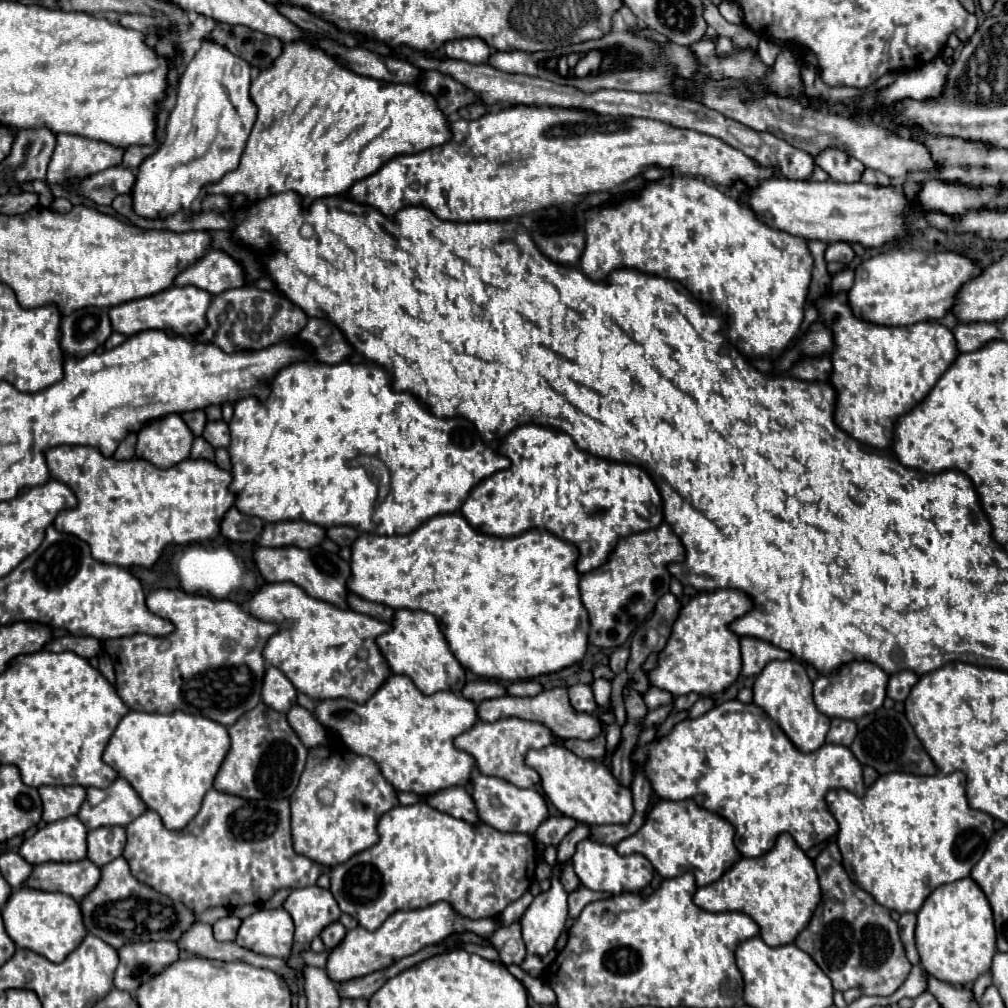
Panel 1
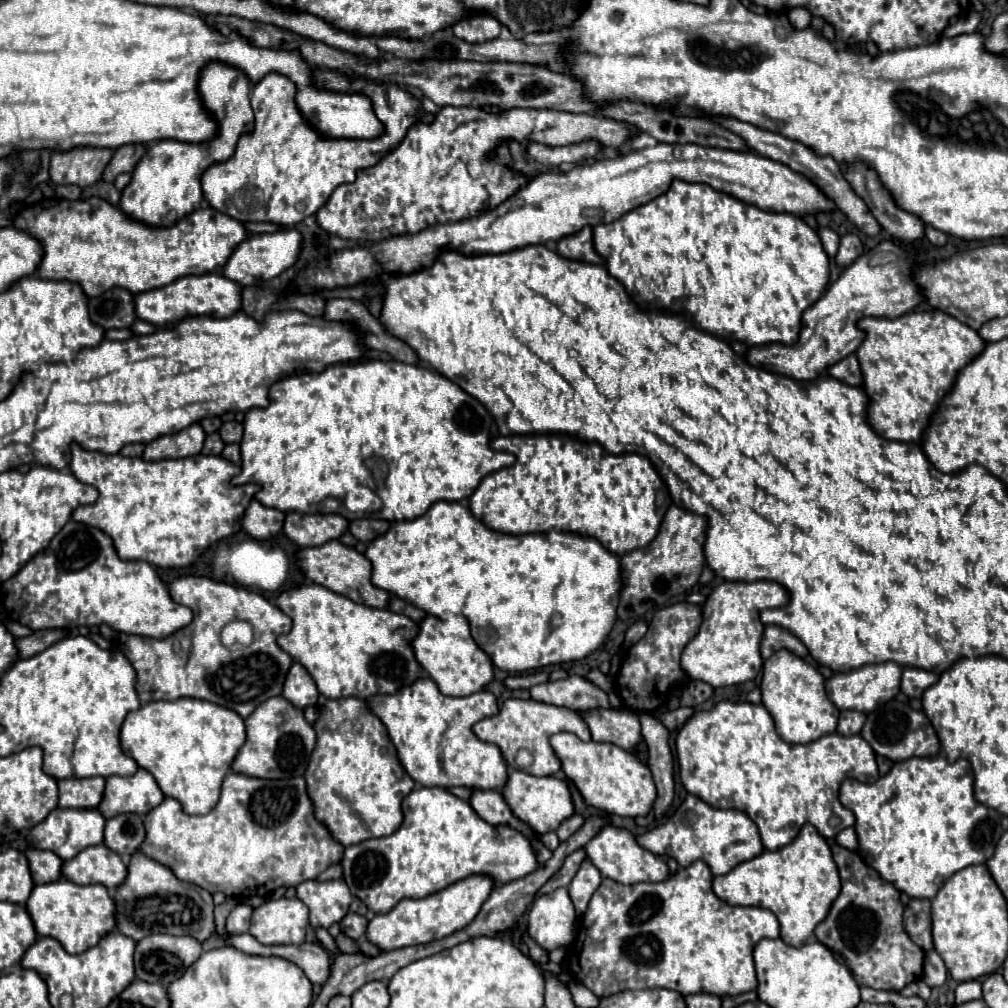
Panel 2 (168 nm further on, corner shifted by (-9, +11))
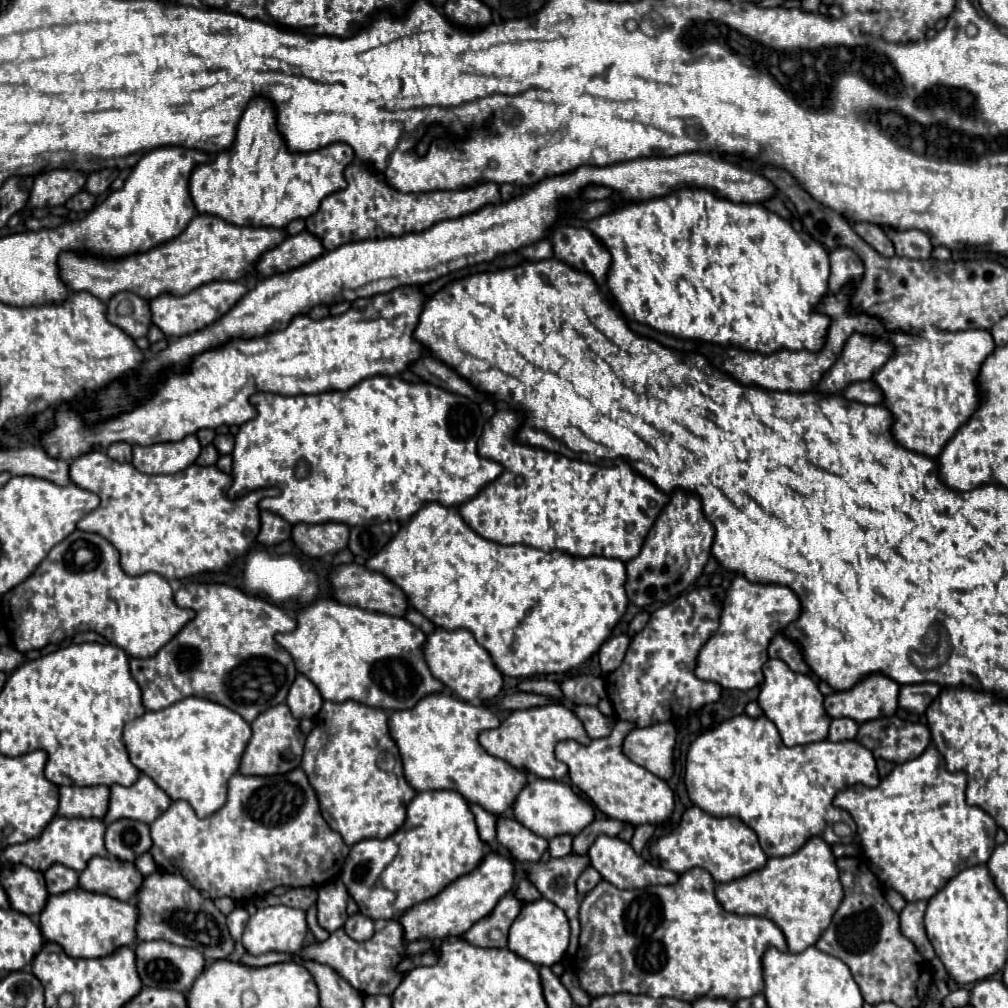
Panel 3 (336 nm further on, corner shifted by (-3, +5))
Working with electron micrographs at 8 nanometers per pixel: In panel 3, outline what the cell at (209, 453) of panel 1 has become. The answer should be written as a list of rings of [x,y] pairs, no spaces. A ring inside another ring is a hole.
[[[207,444],[207,446],[201,450],[201,454],[199,454],[199,458],[197,458],[195,462],[201,464],[201,466],[209,466],[209,464],[215,464],[217,458],[219,458],[217,448],[215,448],[213,444]]]

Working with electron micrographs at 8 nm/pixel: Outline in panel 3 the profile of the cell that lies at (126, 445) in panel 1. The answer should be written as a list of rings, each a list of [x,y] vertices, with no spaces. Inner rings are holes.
[[[117,442],[117,444],[111,444],[107,448],[107,456],[117,460],[117,462],[131,462],[133,454],[131,454],[131,446],[125,444],[125,442]]]

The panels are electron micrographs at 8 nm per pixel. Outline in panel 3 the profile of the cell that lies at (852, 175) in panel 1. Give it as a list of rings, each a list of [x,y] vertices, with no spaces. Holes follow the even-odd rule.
[[[883,226],[883,232],[889,236],[889,240],[895,246],[895,254],[897,256],[905,256],[905,258],[919,258],[919,260],[927,260],[931,254],[931,242],[929,236],[921,230],[895,230],[889,226]]]

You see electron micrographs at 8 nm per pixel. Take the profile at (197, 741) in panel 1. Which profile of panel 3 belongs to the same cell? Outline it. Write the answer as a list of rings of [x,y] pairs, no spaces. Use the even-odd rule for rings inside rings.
[[[189,696],[181,702],[175,702],[163,710],[157,712],[145,712],[143,716],[131,720],[125,724],[123,730],[123,742],[129,752],[129,760],[139,772],[147,774],[171,800],[185,800],[191,804],[195,814],[199,818],[207,818],[213,812],[217,812],[227,798],[227,780],[237,772],[241,754],[251,738],[249,724],[233,710],[205,700]]]

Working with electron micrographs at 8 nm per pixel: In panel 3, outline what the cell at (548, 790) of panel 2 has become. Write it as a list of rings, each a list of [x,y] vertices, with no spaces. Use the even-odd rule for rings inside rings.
[[[529,780],[513,802],[513,816],[517,822],[527,826],[541,838],[555,838],[559,834],[579,834],[585,826],[593,822],[593,808],[581,800],[571,786],[555,780]]]

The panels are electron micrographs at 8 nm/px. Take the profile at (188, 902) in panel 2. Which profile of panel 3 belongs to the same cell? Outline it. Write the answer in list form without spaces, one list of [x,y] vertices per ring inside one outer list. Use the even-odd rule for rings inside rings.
[[[153,872],[143,878],[135,896],[137,900],[137,940],[167,940],[179,946],[199,950],[207,960],[221,960],[233,952],[233,940],[225,926],[225,916],[215,908],[213,900],[205,900],[189,886],[183,876]]]

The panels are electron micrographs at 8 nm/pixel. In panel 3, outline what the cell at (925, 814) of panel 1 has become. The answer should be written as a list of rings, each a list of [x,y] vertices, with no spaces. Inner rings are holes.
[[[931,744],[919,758],[895,766],[891,774],[881,780],[879,786],[867,788],[863,784],[855,784],[847,790],[841,790],[835,796],[833,804],[847,810],[853,816],[857,824],[857,836],[863,846],[863,854],[873,874],[885,886],[897,890],[907,902],[917,902],[929,900],[961,870],[977,864],[987,864],[995,848],[997,824],[981,808],[969,806],[965,802],[965,786],[967,774],[949,772],[939,750]]]

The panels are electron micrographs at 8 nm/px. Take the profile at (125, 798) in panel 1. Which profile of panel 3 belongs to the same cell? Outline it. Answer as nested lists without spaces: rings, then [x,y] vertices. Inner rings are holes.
[[[145,774],[137,778],[129,788],[113,784],[109,796],[109,810],[103,818],[105,824],[119,818],[133,818],[151,824],[171,804],[171,798]]]

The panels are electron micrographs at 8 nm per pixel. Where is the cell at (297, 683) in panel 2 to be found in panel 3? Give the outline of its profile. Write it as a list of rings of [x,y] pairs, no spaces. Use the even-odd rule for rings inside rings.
[[[297,674],[285,704],[291,708],[291,714],[295,718],[313,718],[319,712],[323,698],[309,678],[305,678],[303,674]]]

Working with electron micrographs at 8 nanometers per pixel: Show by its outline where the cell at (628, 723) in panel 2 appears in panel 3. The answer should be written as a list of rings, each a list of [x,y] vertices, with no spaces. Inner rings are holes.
[[[659,722],[647,728],[635,728],[623,740],[623,754],[655,776],[669,778],[673,774],[675,736],[677,730],[673,722]]]

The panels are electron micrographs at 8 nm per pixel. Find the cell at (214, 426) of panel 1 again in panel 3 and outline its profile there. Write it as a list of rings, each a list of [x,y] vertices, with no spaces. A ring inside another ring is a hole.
[[[219,434],[213,440],[213,444],[219,450],[219,454],[231,454],[231,450],[233,450],[233,436],[231,434]]]

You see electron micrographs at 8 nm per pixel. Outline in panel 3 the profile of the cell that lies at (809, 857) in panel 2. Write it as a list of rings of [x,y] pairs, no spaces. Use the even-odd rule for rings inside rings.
[[[813,836],[791,856],[769,858],[761,870],[755,870],[733,882],[721,882],[715,888],[715,896],[727,912],[755,914],[775,922],[785,934],[789,952],[797,954],[817,942],[823,930],[829,926],[837,906],[843,898],[843,886],[831,846]]]

